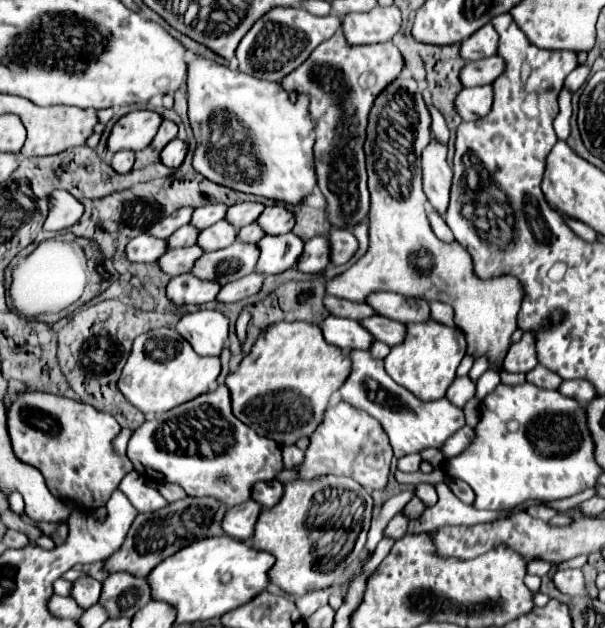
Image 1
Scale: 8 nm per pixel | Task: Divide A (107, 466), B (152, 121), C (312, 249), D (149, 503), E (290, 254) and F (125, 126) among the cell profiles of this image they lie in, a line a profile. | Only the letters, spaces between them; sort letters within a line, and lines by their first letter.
A
B F
C
D
E

